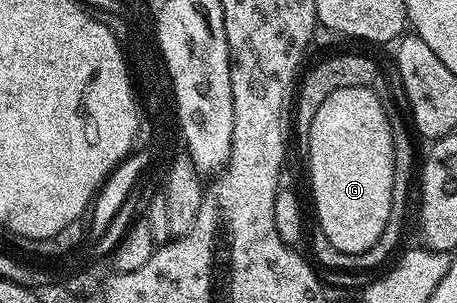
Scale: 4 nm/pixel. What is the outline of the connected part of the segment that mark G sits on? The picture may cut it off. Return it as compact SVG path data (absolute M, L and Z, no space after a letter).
M373 87L335 89L308 124L309 183L313 186L313 207L317 210L320 234L336 251L348 255L363 253L383 237L393 196L393 134L387 113L383 113L380 94Z

